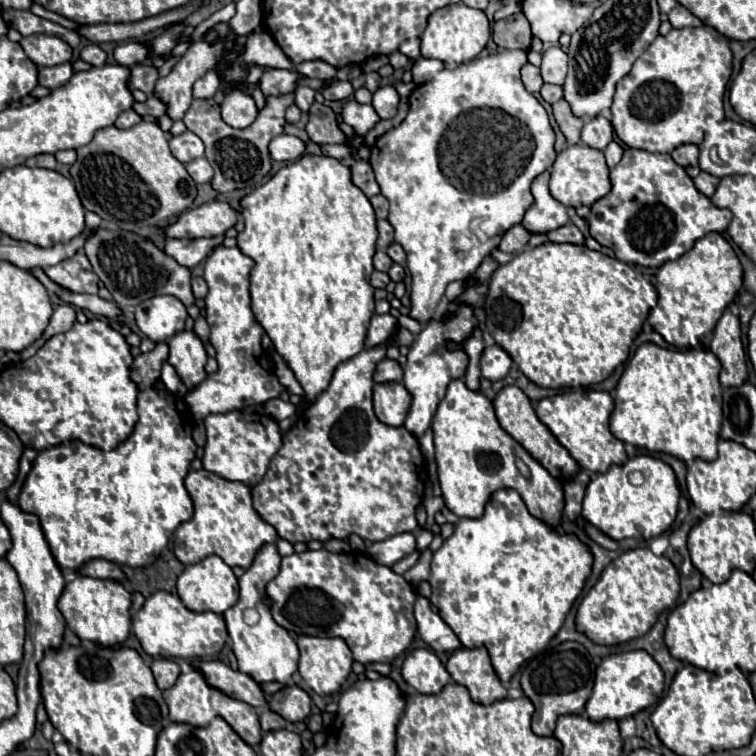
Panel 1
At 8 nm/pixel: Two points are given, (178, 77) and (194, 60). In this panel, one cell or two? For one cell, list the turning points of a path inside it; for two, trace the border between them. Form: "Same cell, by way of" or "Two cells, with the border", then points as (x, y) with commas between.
Same cell, by way of (185, 82)

